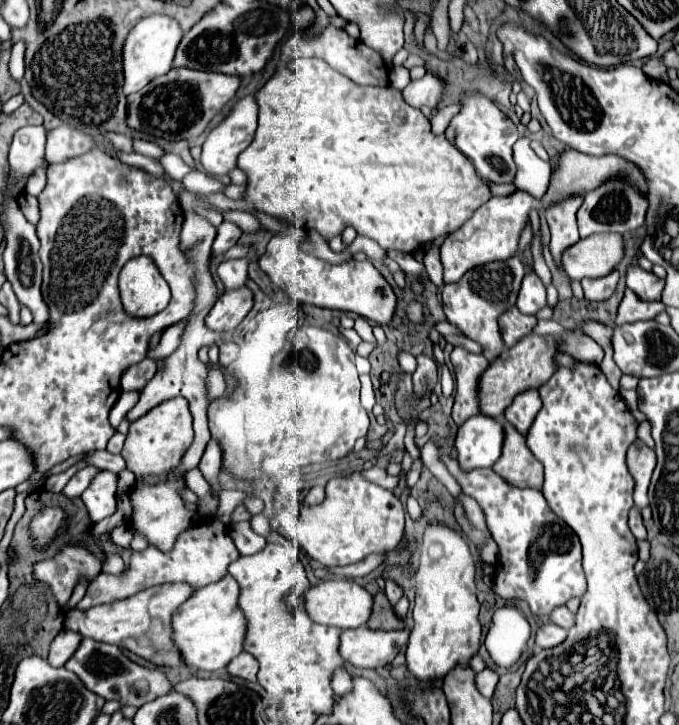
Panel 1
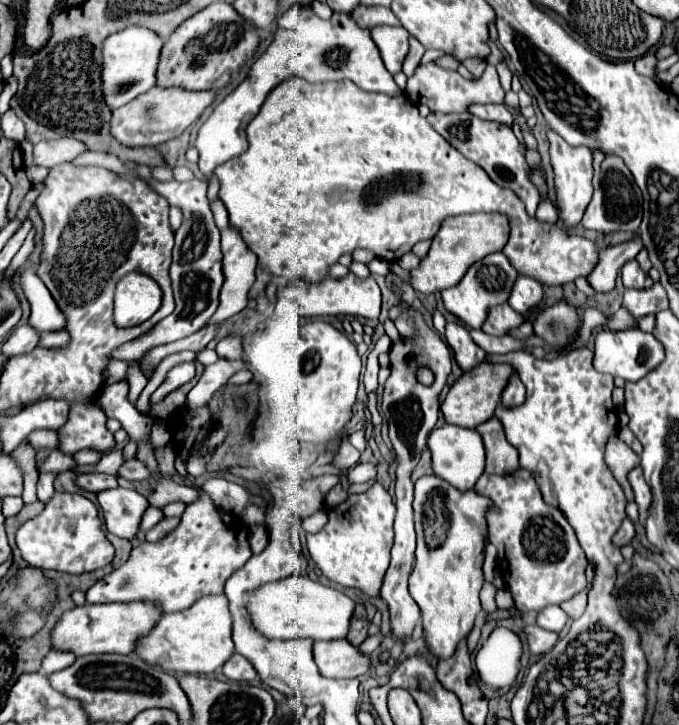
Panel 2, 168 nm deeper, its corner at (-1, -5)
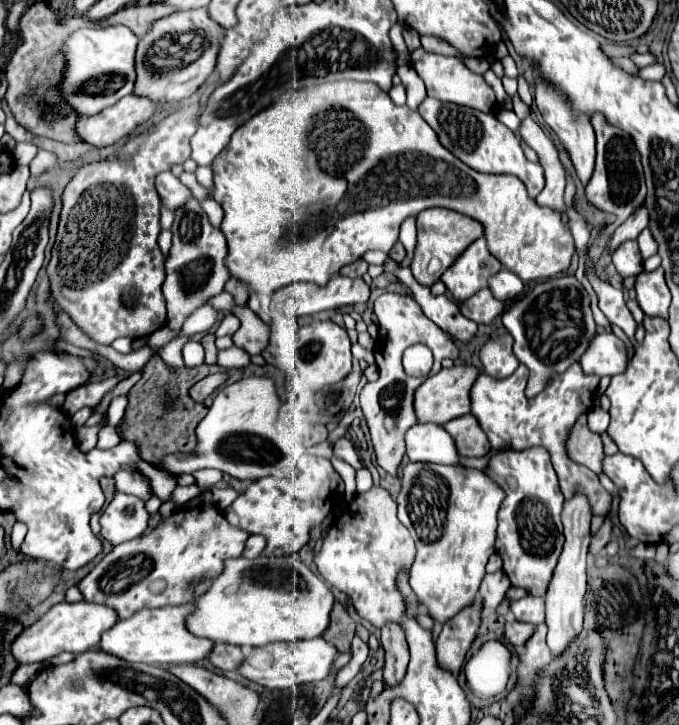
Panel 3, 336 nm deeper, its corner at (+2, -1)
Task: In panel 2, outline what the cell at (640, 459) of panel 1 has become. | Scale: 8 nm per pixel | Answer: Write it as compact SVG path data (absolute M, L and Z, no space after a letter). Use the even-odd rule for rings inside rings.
M613 437L609 443L605 443L605 465L609 471L613 471L613 477L617 483L621 483L627 501L633 501L633 491L627 481L627 471L633 469L639 463L639 455L635 455L621 439Z

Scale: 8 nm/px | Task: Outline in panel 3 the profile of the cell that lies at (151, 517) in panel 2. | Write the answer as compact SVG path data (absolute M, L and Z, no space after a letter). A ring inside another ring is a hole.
M190 485L190 487L176 487L174 489L174 493L172 493L172 497L170 497L170 501L174 503L174 505L178 505L178 507L182 507L184 503L188 503L190 499L194 499L196 495L200 495L200 489L196 487L196 485Z

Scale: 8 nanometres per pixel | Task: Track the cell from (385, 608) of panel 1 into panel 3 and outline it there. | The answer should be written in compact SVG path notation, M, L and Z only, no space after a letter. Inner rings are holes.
M336 601L332 615L330 615L330 627L326 629L326 641L334 643L334 647L338 647L338 651L350 651L350 643L352 637L356 633L356 623L352 621L352 617L348 615L344 603Z

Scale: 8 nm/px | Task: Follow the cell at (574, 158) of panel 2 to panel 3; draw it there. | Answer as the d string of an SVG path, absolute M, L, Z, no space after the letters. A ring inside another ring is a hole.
M536 79L536 99L534 101L536 101L538 111L542 113L546 125L556 133L560 145L566 149L566 153L574 165L578 181L586 187L586 183L592 177L594 155L596 155L596 149L594 149L596 141L594 141L594 129L590 127L590 117L580 115L578 119L574 119L574 111L570 107L570 103L566 103L566 95L562 95L556 87L550 87L550 83L546 83L542 79Z

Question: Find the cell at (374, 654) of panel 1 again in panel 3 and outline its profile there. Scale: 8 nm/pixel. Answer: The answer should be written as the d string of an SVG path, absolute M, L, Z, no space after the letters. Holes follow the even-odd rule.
M314 637L314 639L302 639L302 641L280 641L280 643L270 643L266 647L256 647L252 653L244 659L242 669L238 669L246 679L260 683L268 689L288 689L298 683L310 683L310 681L320 681L326 679L332 673L334 659L338 655L338 649L328 643L324 637Z

